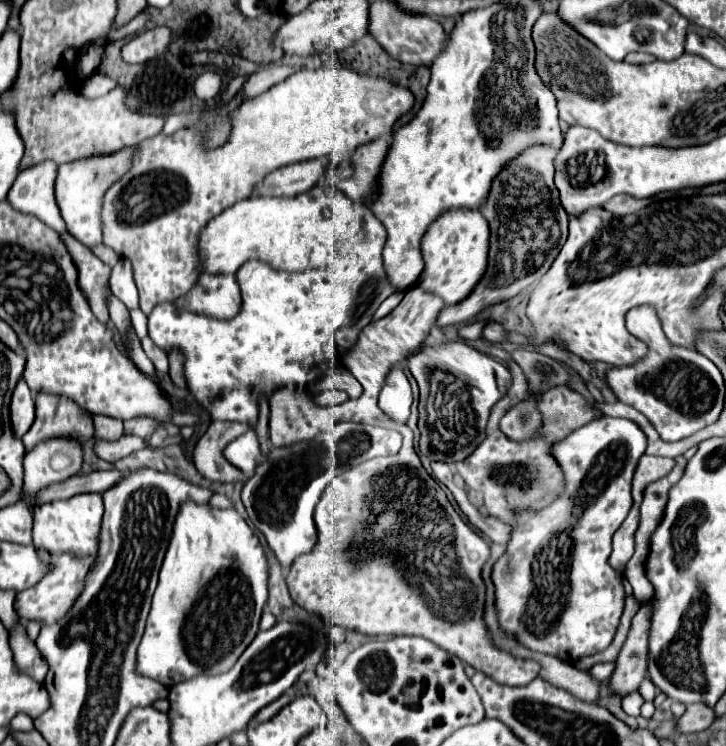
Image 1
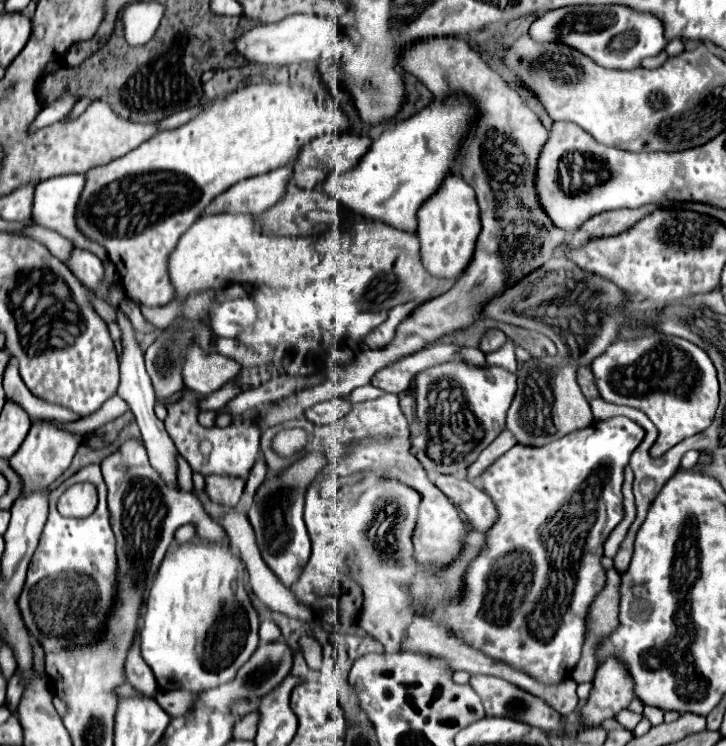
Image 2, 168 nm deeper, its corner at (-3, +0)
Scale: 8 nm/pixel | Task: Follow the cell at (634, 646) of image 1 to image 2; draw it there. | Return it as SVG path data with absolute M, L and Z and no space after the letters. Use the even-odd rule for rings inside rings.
M610 656L600 664L594 676L594 688L586 706L582 708L580 722L584 726L598 726L606 718L614 718L620 710L628 708L634 700L634 682L622 658Z

